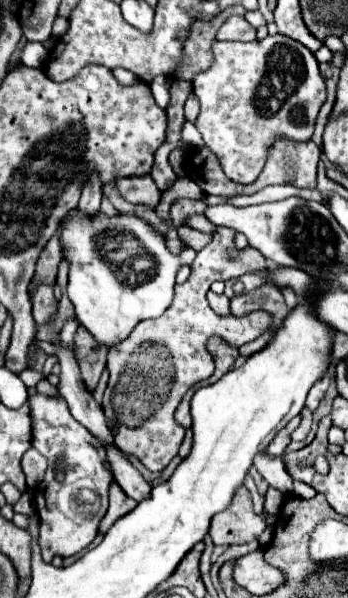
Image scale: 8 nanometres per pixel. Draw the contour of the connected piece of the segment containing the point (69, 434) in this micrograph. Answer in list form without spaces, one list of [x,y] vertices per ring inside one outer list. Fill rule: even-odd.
[[[36,393],[30,397],[30,407],[34,447],[48,459],[46,477],[34,489],[34,503],[40,515],[42,559],[50,563],[56,555],[72,557],[92,543],[98,523],[108,509],[108,489],[114,481],[114,475],[110,471],[106,449],[70,415],[70,409],[62,397],[52,399]],[[58,461],[62,461],[64,467],[64,481],[56,481],[54,475]]]

